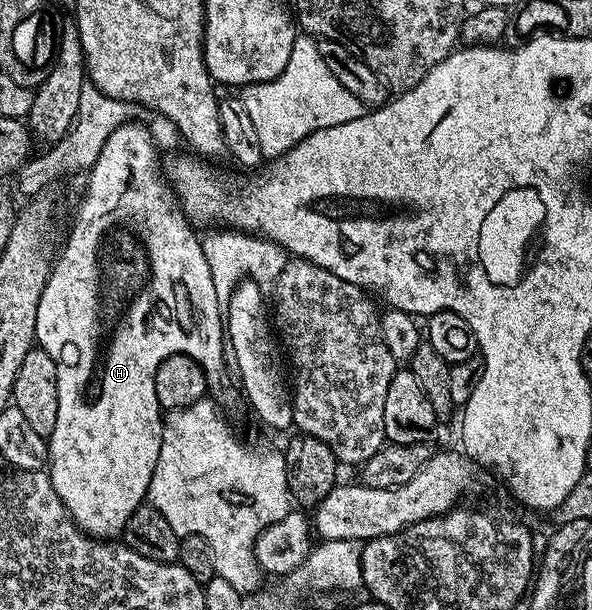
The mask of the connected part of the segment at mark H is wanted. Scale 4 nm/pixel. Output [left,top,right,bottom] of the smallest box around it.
[35,122,225,538]

